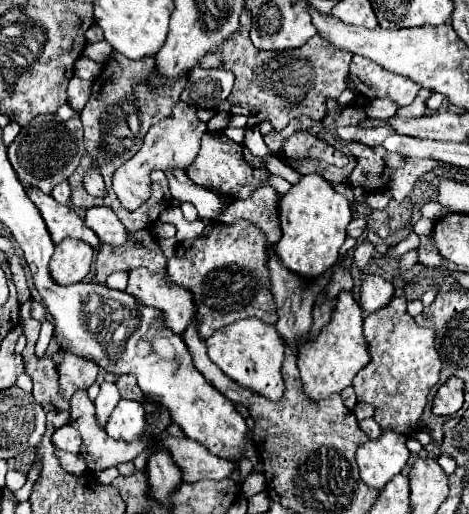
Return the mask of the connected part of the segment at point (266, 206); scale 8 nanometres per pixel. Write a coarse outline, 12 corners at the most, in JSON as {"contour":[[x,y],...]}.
{"contour":[[267,186],[249,200],[235,200],[221,224],[245,218],[267,232],[269,246],[281,238],[279,198]]}

